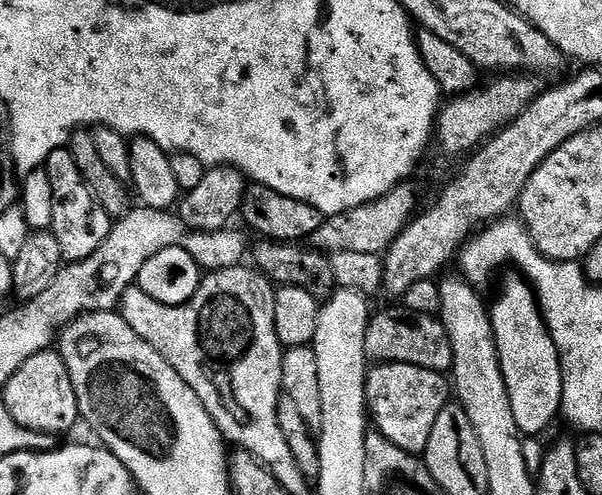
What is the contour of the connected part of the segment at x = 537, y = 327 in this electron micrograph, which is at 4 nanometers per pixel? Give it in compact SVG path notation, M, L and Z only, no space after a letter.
M512 276L502 283L489 309L489 318L515 427L518 434L536 438L553 420L558 420L561 411L561 357L549 338L532 288L520 276Z

